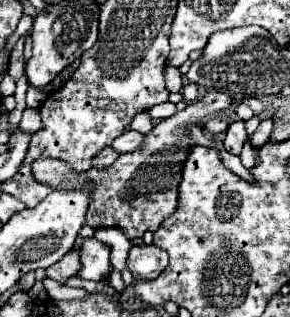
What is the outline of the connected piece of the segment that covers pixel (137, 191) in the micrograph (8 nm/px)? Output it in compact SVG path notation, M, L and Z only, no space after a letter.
M215 90L207 92L201 100L191 102L183 112L157 122L157 126L145 134L137 150L121 154L111 166L103 170L91 168L87 172L77 172L71 170L67 162L57 162L57 158L37 158L31 166L33 178L37 182L49 184L51 190L79 190L83 182L91 182L93 188L85 224L95 230L119 228L129 240L143 236L147 230L155 232L161 222L177 208L177 188L183 174L183 158L187 158L187 150L191 150L191 146L197 146L197 142L185 134L185 128L201 124L203 118L217 110L225 110L227 106L231 106L231 98L227 94Z

